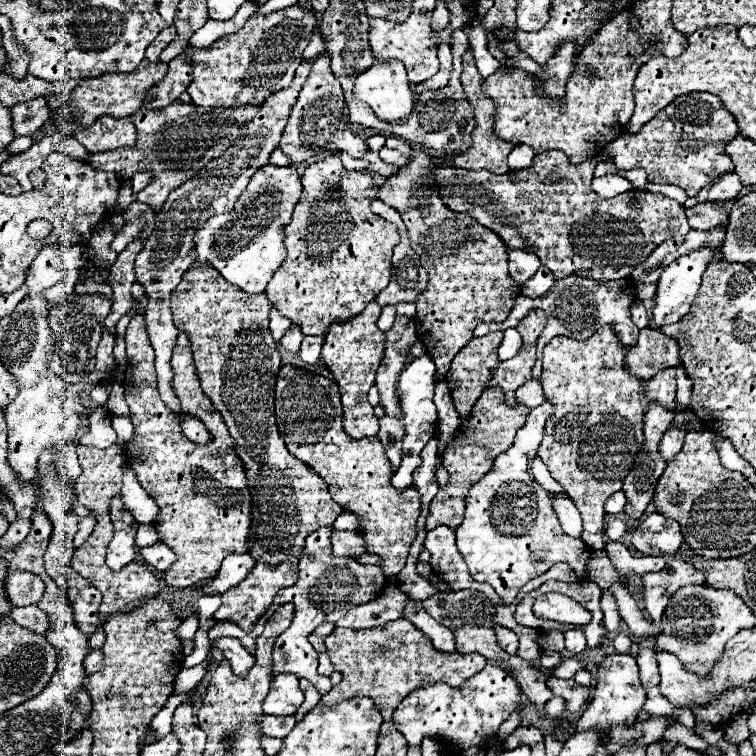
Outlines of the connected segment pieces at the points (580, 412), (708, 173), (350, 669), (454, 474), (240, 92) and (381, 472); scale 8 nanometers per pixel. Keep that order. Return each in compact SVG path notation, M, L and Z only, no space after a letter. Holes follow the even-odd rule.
M612 325L600 327L584 341L562 335L554 337L542 351L544 369L540 383L556 411L546 423L538 457L580 511L584 521L580 537L594 551L606 547L604 503L612 493L622 489L624 477L632 469L640 447L644 445L642 421L646 409L650 405L670 409L674 413L672 427L688 431L704 429L696 413L690 407L680 407L676 401L674 367L660 369L654 377L642 381L626 369L626 353L628 347L620 345Z
M688 93L676 97L664 107L644 129L636 135L622 133L616 141L606 145L606 151L614 157L620 169L642 167L648 173L650 183L672 183L682 187L688 197L694 197L704 185L720 179L734 171L730 157L724 153L724 143L730 141L738 131L738 125L724 109L720 97L712 93Z
M396 619L382 627L370 627L370 629L344 629L336 627L326 637L326 649L328 657L334 663L334 669L342 673L342 681L336 687L336 693L326 693L322 697L322 705L338 705L342 701L348 701L352 697L370 697L374 705L378 707L382 701L388 701L386 697L394 697L392 705L396 705L404 699L404 695L412 693L418 687L434 685L434 683L446 683L450 687L458 687L464 681L468 681L472 675L476 675L486 665L486 657L482 655L462 655L462 653L440 653L434 649L432 641L420 633L410 621ZM384 647L384 649L380 649ZM394 677L402 683L404 689L368 689L366 685L384 679Z
M488 389L480 395L476 405L472 407L472 417L468 425L460 427L452 443L448 443L448 449L444 451L444 467L450 473L448 485L436 493L436 497L430 503L430 513L426 517L426 529L434 529L436 525L448 525L456 529L462 523L464 517L464 501L472 485L476 485L494 465L494 459L512 447L516 429L524 425L526 413L530 409L524 405L516 405L508 409L508 405L502 403L502 389Z
M290 5L270 15L252 15L240 31L214 41L208 49L188 45L182 53L192 63L194 79L188 85L188 93L194 105L260 105L268 95L288 87L296 67L302 63L302 51L310 43L316 21L314 11Z
M282 365L276 383L276 423L288 451L316 469L328 483L332 499L346 511L360 517L362 537L370 553L384 559L386 577L400 573L408 559L408 549L416 537L416 519L420 515L420 493L416 489L398 491L392 485L392 463L384 455L378 437L352 439L342 427L342 405L338 385L322 375L292 365Z

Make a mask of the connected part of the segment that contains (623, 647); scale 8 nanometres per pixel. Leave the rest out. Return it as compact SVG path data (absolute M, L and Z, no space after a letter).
M618 633L618 635L612 639L612 643L614 643L614 649L618 651L618 653L628 653L628 651L630 651L630 645L632 645L632 639L630 639L626 633Z

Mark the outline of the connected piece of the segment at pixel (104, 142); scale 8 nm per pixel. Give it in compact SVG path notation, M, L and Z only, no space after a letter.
M112 115L98 117L88 129L80 129L74 137L88 149L90 154L118 149L136 143L136 127L128 119L116 119Z

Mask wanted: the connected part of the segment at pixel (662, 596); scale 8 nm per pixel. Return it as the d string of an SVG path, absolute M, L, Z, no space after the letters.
M670 559L662 571L642 575L642 601L654 627L660 627L660 619L670 597L690 583L702 585L704 573L684 559Z

